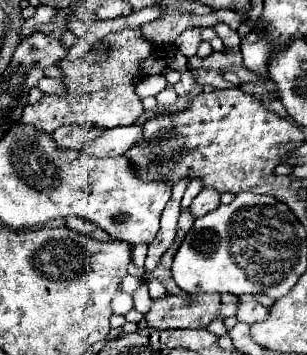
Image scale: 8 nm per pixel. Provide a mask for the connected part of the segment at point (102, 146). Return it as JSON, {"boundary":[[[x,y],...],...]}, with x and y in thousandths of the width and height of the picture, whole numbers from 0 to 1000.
{"boundary":[[[443,349],[384,355],[384,361],[358,361],[345,372],[332,372],[332,383],[319,383],[319,394],[300,394],[261,428],[306,439],[306,445],[365,445],[365,439],[391,439],[397,428],[430,417],[436,400],[450,400],[456,389],[463,389],[456,355],[443,355]]]}

